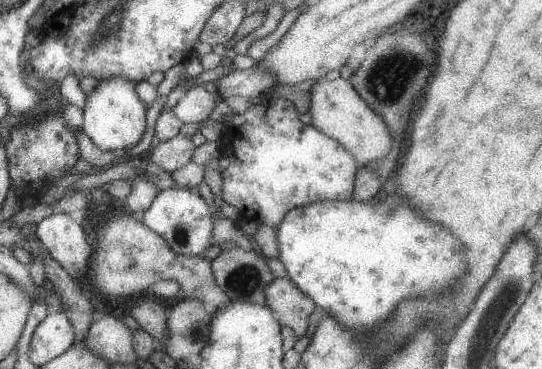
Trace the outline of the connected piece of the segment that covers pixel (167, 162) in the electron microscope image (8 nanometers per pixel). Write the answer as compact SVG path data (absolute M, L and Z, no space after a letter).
M179 133L169 141L160 142L149 155L149 159L161 169L172 173L191 162L195 148L193 137Z

